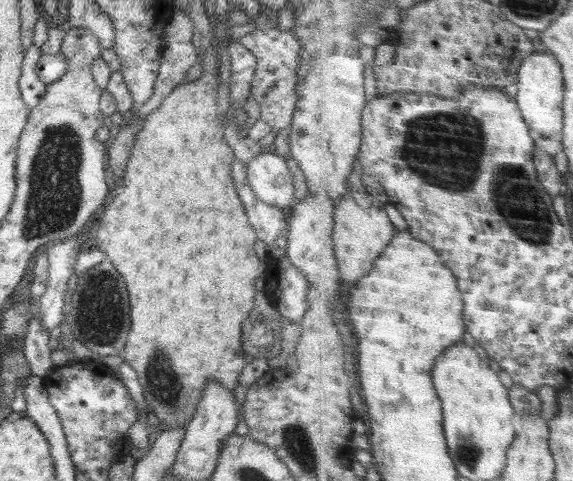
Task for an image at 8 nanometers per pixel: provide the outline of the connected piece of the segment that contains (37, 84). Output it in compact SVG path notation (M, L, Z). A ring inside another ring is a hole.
M32 43L27 47L21 65L18 87L22 101L29 109L39 105L47 86L47 83L38 74L38 63L41 55L40 47Z

